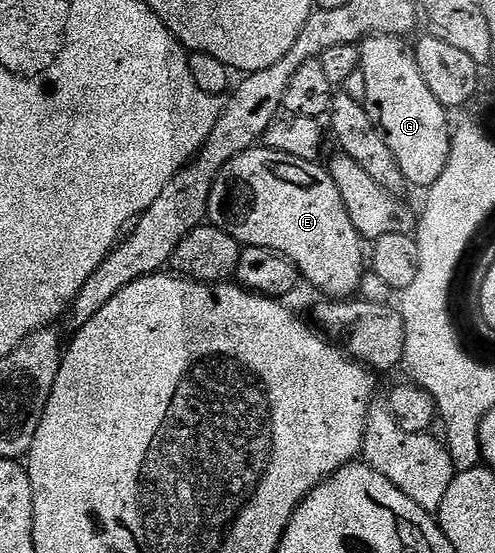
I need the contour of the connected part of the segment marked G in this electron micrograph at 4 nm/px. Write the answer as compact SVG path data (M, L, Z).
M368 37L360 42L360 73L366 75L366 99L363 101L370 119L380 128L386 139L386 147L394 151L394 159L398 159L398 167L402 167L402 175L409 186L427 187L435 183L438 175L442 175L442 167L446 167L446 159L450 159L453 130L448 129L449 110L434 99L430 87L422 79L422 71L418 71L416 50L402 37Z

